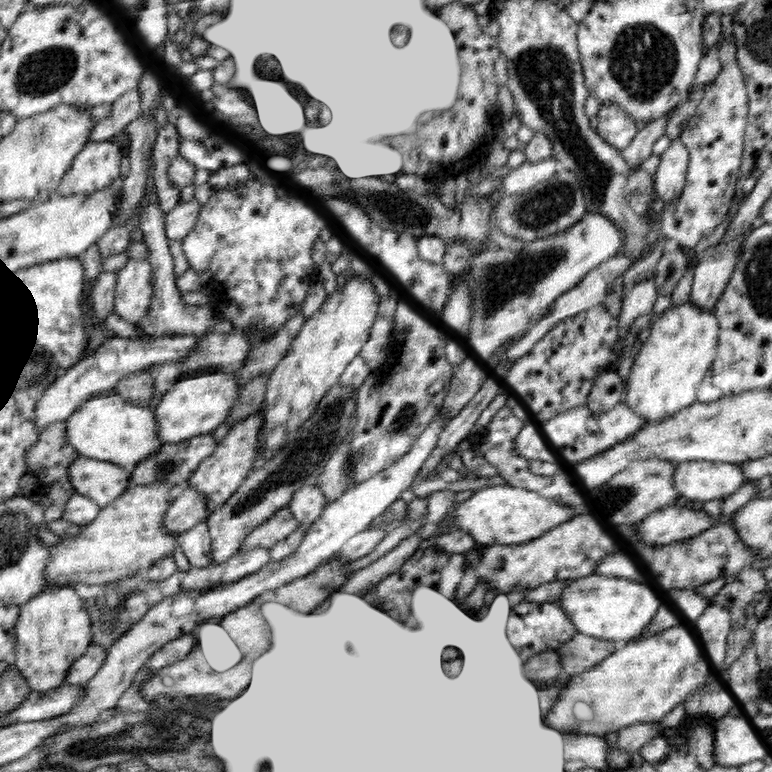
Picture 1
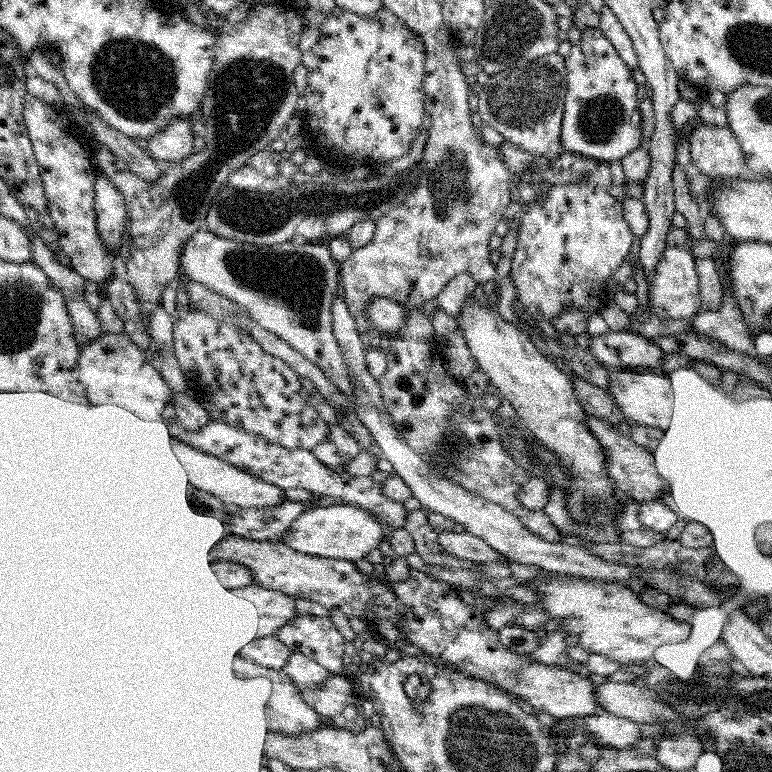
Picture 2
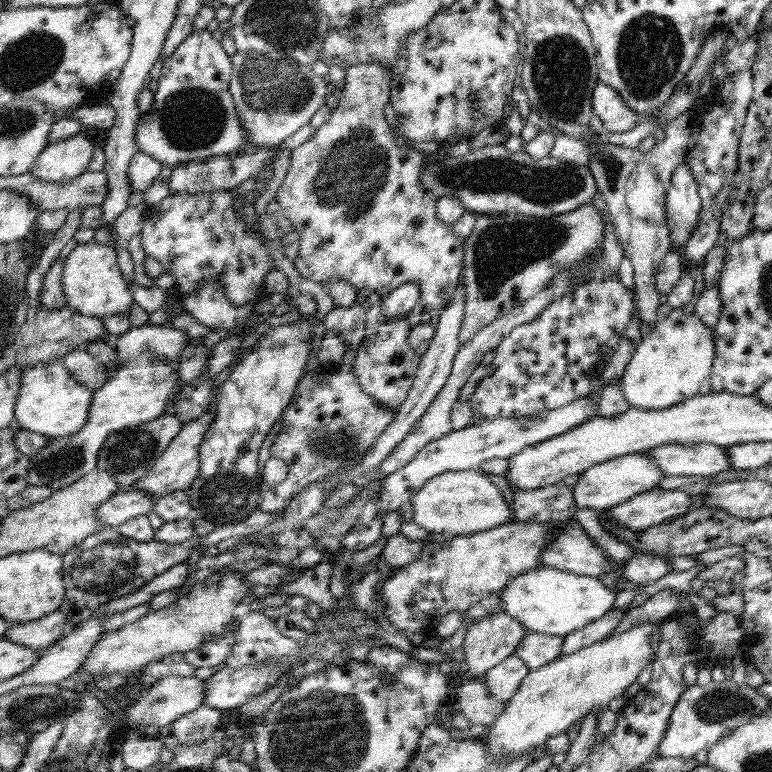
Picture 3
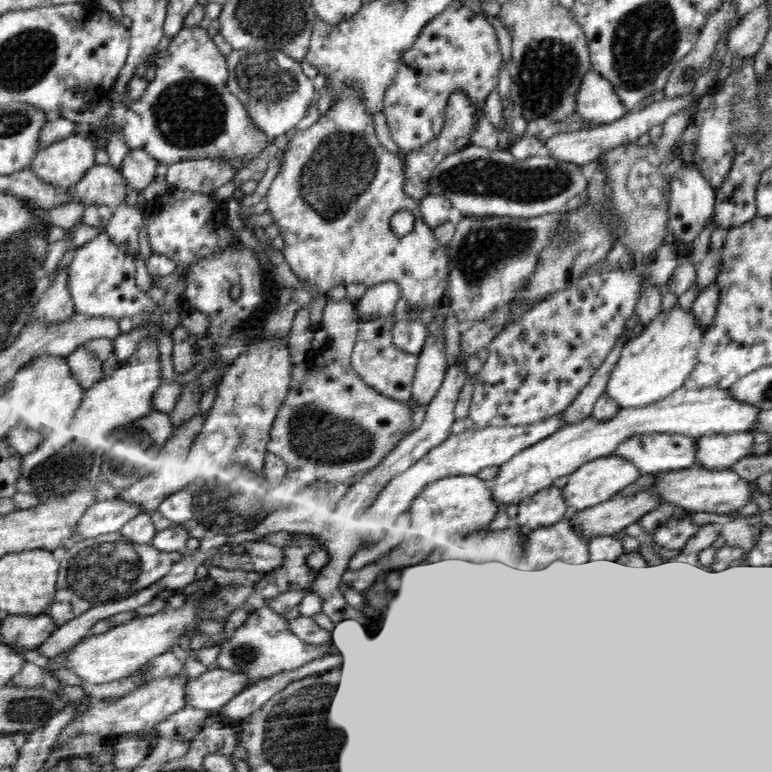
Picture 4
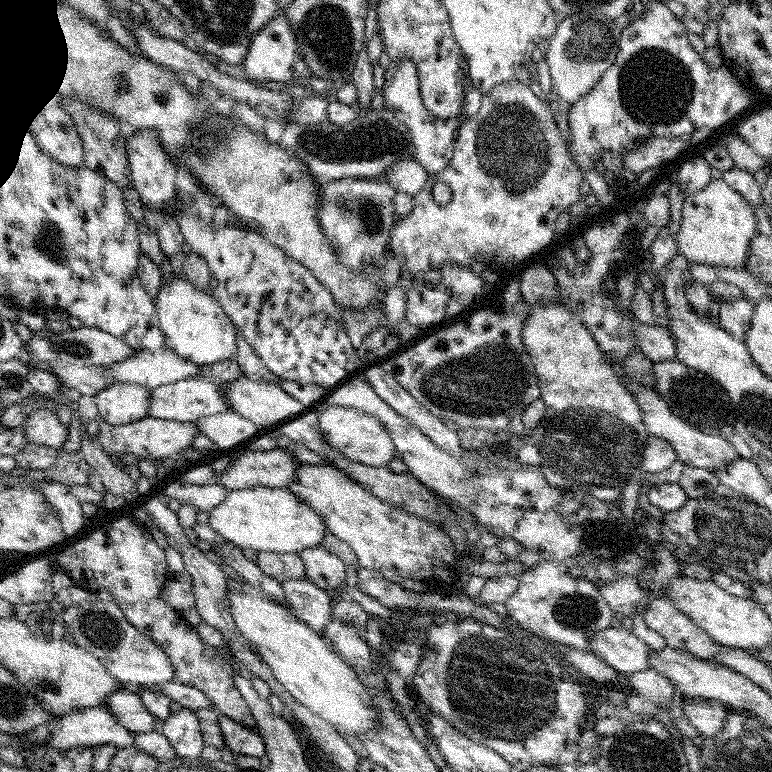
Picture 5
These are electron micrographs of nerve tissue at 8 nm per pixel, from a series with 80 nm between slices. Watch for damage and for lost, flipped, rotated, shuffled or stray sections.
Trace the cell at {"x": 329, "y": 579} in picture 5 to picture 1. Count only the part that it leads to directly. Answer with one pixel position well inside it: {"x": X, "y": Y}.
{"x": 534, "y": 627}

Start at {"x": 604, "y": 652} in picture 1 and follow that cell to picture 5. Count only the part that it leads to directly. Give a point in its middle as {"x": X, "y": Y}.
{"x": 285, "y": 566}

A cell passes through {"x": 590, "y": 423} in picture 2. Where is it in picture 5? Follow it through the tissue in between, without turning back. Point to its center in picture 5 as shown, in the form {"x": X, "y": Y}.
{"x": 700, "y": 450}

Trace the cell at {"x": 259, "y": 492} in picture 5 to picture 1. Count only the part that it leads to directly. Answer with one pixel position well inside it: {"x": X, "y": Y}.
{"x": 601, "y": 607}

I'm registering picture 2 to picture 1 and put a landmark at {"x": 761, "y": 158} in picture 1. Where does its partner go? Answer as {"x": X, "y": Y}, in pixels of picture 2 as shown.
{"x": 19, "y": 190}

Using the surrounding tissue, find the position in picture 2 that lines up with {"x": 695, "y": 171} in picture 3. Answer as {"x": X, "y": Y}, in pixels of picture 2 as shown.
{"x": 92, "y": 198}

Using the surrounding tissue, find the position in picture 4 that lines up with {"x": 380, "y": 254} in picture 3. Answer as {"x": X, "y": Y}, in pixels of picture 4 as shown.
{"x": 366, "y": 250}

